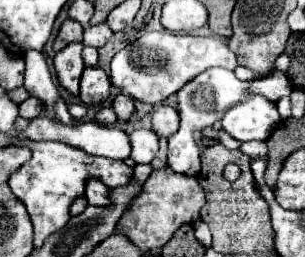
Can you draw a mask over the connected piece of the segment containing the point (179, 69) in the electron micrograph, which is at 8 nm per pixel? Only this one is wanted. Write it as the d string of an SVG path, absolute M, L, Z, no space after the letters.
M152 31L126 45L112 59L112 83L126 95L148 105L160 105L170 95L178 93L188 81L210 67L224 67L228 71L236 69L236 55L230 51L228 43L216 37L198 35L174 35L166 31Z

